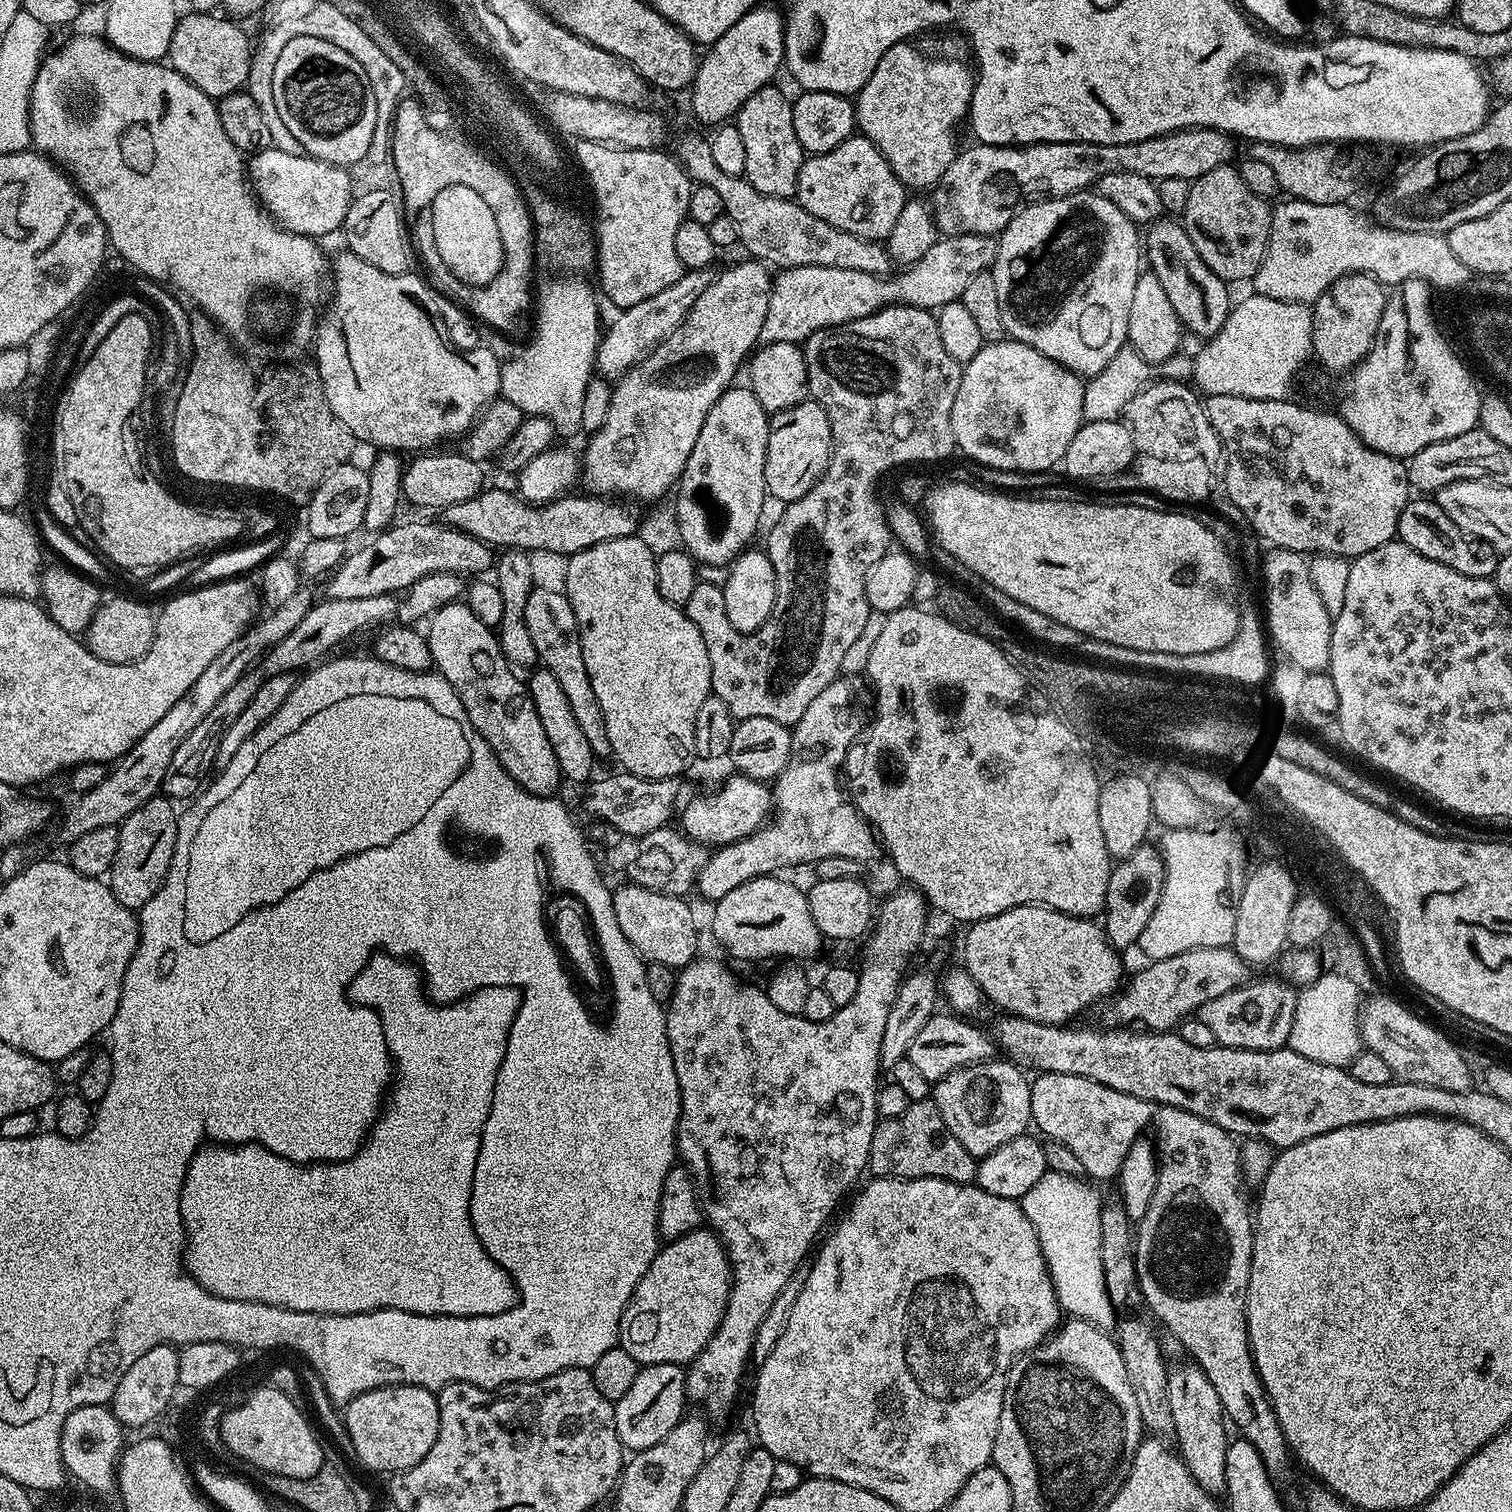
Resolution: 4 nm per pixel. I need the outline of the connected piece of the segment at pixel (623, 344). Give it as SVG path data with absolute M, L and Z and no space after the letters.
M705 268L687 269L678 282L668 286L659 294L654 294L643 302L623 309L620 315L605 329L597 348L596 363L599 373L607 379L614 380L628 372L634 365L648 356L674 329L683 324L686 314L702 296L711 283L709 271Z

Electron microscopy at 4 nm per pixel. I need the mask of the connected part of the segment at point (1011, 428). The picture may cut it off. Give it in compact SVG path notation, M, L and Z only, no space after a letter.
M1005 338L985 343L984 347L978 350L978 354L974 354L974 358L970 358L970 362L963 365L960 374L958 394L954 398L954 406L952 407L952 429L954 430L957 449L961 453L964 451L974 463L985 464L988 468L997 468L1000 472L1044 472L1047 468L1054 467L1055 464L1057 467L1064 459L1066 446L1070 446L1070 438L1074 438L1074 434L1080 428L1080 425L1085 423L1083 414L1084 387L1085 381L1076 373L1069 368L1063 368L1058 362L1046 358L1046 354L1042 354L1022 342Z

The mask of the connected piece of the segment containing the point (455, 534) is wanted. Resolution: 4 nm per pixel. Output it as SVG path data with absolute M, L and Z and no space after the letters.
M412 520L409 524L393 523L391 527L384 531L377 532L371 537L365 548L360 548L357 552L349 551L334 571L327 577L328 585L324 588L323 595L327 599L334 598L374 598L375 596L387 596L389 594L400 594L412 587L414 582L426 578L430 574L438 572L476 572L472 574L484 574L493 567L494 552L487 544L483 544L478 538L460 531L459 528L451 528L443 522L437 524L419 524Z

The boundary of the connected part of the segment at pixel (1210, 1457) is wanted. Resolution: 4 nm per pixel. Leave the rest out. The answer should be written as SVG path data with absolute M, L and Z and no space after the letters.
M1187 1363L1181 1368L1173 1367L1168 1373L1170 1414L1174 1414L1176 1427L1174 1441L1176 1440L1177 1445L1175 1444L1175 1447L1193 1478L1209 1492L1220 1494L1228 1487L1226 1450L1230 1439L1230 1428L1226 1423L1222 1402L1214 1391L1214 1386L1210 1386L1210 1378L1206 1378L1206 1374L1196 1363Z

